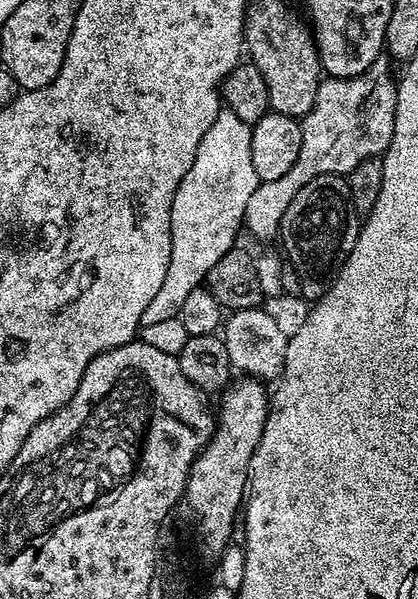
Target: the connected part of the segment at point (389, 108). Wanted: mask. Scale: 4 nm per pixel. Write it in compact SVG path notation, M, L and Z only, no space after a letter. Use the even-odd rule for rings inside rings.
M381 58L357 76L328 76L321 79L314 106L302 117L302 150L298 150L298 159L290 170L286 170L286 174L282 174L282 178L261 180L254 194L250 194L243 223L247 231L249 228L260 240L275 237L290 202L294 202L294 194L298 194L306 182L322 174L347 177L354 166L383 157L392 141L396 113L398 80L395 75L392 77L391 66L387 59Z

